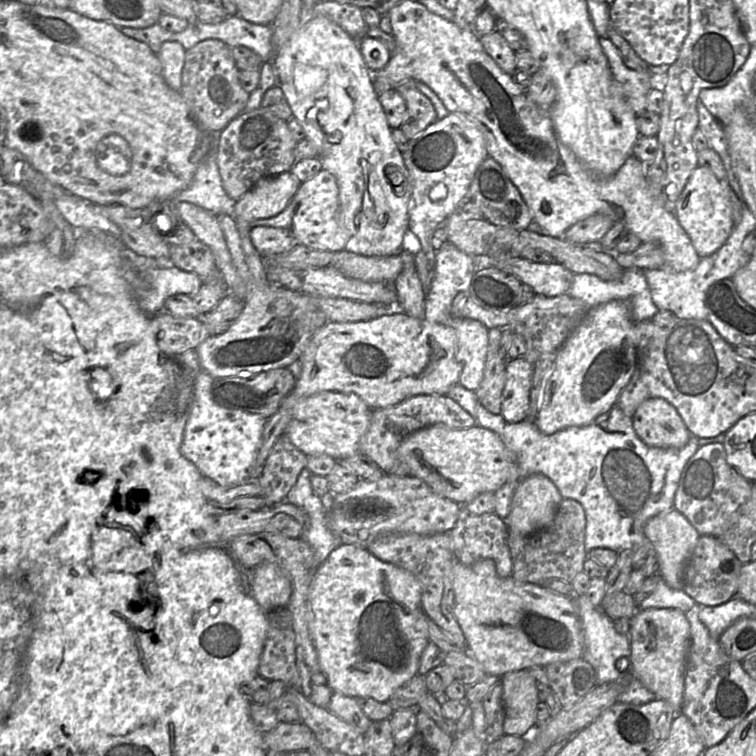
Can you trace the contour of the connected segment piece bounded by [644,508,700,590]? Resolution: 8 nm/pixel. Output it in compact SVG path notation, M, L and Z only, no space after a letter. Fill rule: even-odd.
M673 508L649 519L644 533L657 554L659 574L664 582L673 589L682 590L685 568L700 538L699 532L682 513Z

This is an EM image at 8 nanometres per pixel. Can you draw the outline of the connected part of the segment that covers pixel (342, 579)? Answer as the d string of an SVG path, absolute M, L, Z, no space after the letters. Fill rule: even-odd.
M340 544L316 569L308 600L320 671L334 692L387 702L400 686L418 674L421 655L430 642L428 617L422 609L421 586L409 571L378 559L364 547Z

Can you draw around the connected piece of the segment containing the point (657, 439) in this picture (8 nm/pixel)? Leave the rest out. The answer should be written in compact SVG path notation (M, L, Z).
M663 398L645 400L631 419L638 437L651 447L682 448L692 437L676 408Z

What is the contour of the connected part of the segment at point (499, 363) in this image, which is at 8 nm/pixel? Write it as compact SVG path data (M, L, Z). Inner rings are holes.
M501 328L489 329L489 345L483 379L476 389L478 401L491 413L501 414L507 361L499 354Z

